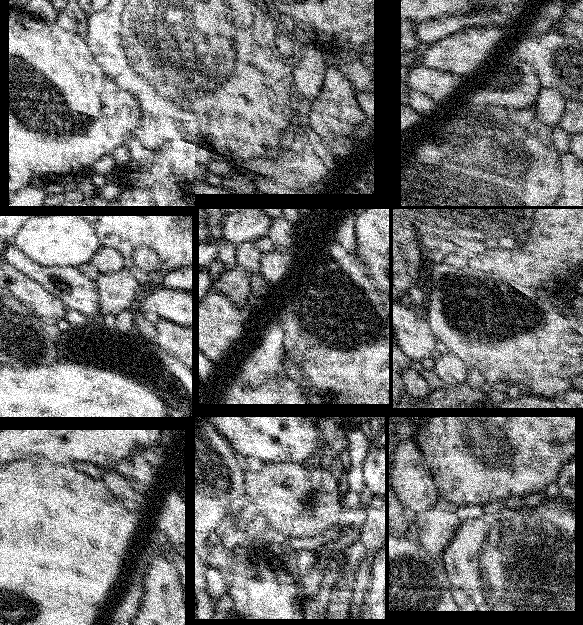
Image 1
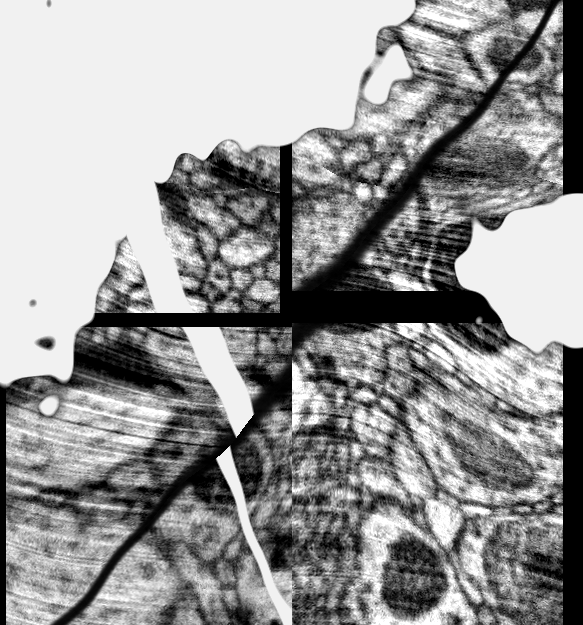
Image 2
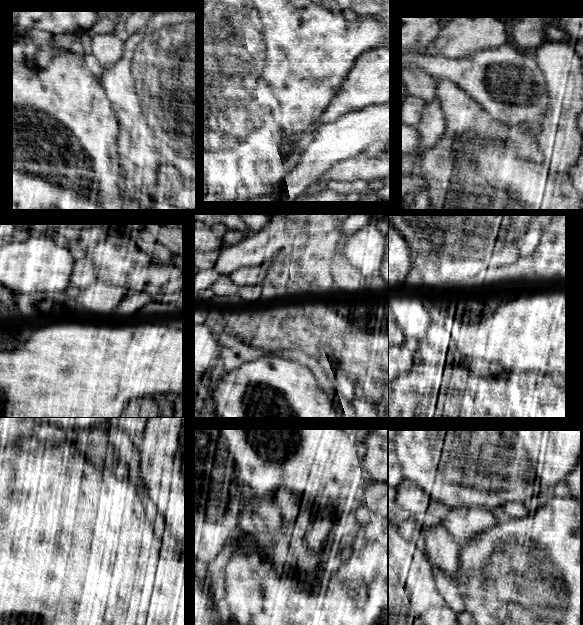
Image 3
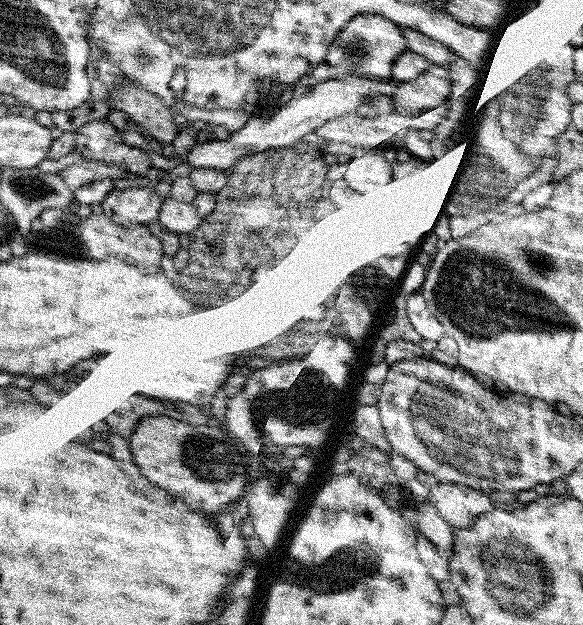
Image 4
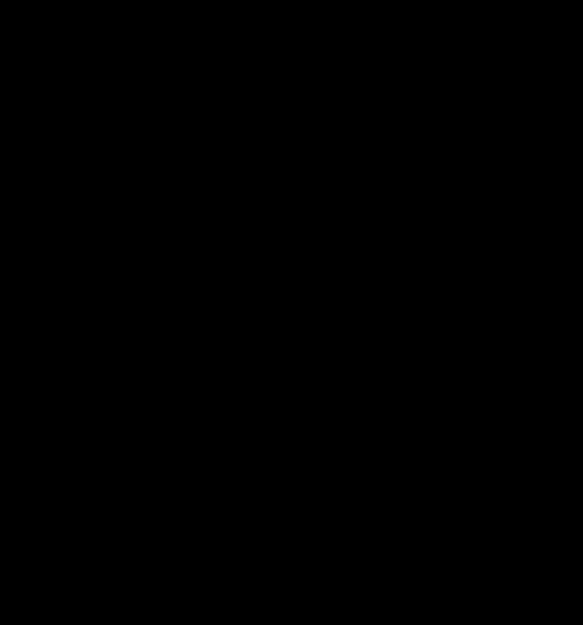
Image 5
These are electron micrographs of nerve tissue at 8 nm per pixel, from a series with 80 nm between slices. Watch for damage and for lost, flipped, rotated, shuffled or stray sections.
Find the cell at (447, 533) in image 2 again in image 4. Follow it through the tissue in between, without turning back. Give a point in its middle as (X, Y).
(435, 528)

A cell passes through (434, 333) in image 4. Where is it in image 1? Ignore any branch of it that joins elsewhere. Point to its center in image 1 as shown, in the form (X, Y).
(416, 337)

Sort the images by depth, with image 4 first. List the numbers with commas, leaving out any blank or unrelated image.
4, 3, 2, 1

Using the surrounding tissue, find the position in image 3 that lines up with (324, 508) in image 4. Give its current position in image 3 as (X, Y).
(353, 580)

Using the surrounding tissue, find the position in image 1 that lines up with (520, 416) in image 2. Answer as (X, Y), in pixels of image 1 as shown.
(531, 394)

